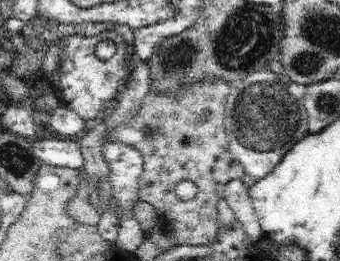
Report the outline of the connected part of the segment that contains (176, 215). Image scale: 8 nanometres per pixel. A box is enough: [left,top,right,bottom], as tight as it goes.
[109,77,244,245]

